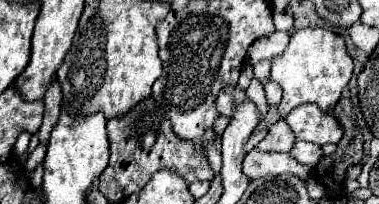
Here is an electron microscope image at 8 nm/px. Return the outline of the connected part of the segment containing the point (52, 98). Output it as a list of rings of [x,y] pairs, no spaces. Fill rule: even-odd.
[[[53,81],[51,87],[47,89],[43,103],[45,103],[45,117],[43,117],[43,125],[41,125],[37,135],[39,135],[39,143],[47,147],[49,135],[51,135],[51,131],[61,115],[61,89],[59,89],[57,81]]]

